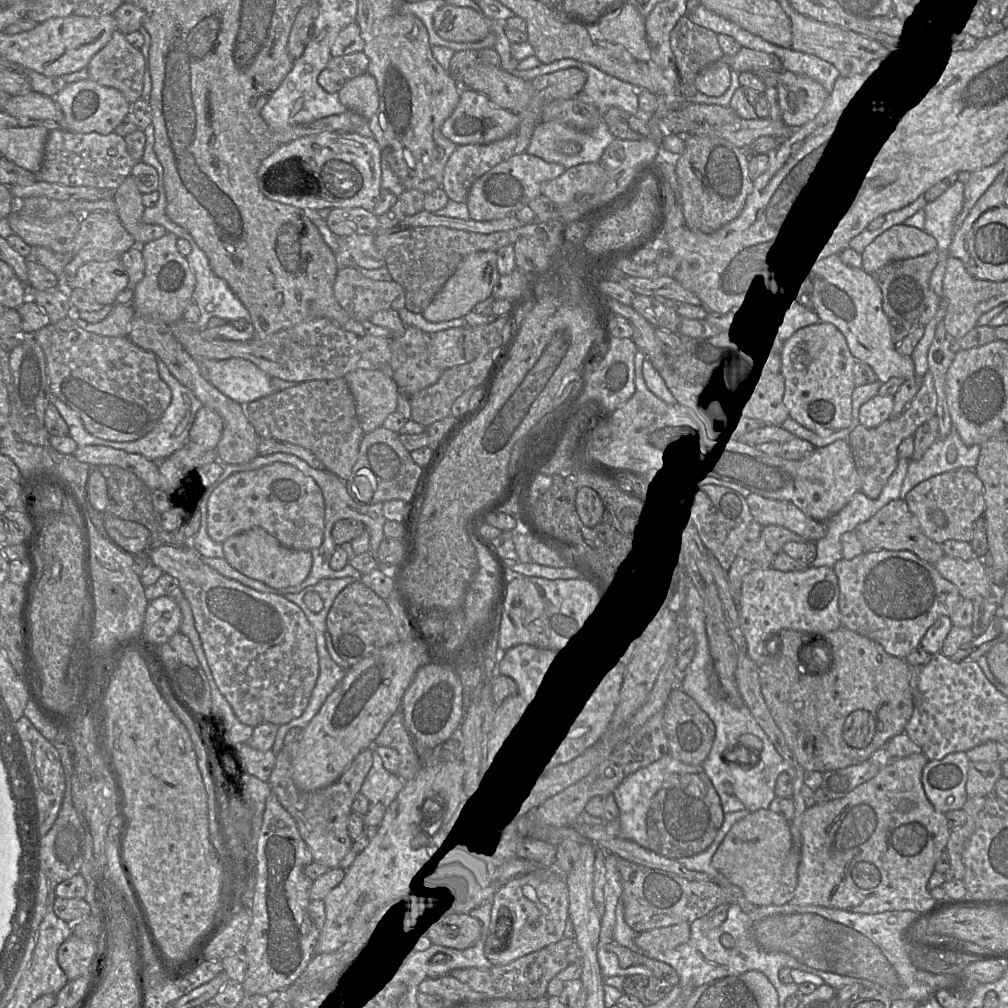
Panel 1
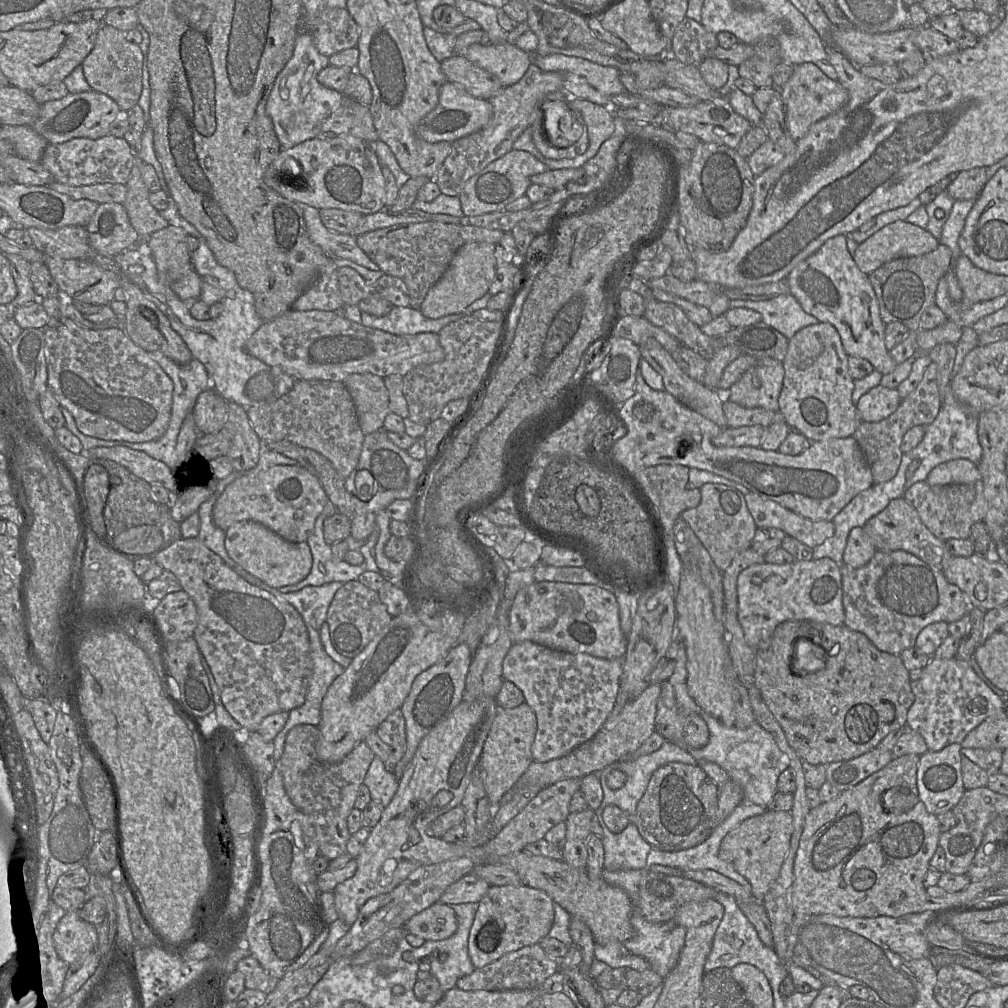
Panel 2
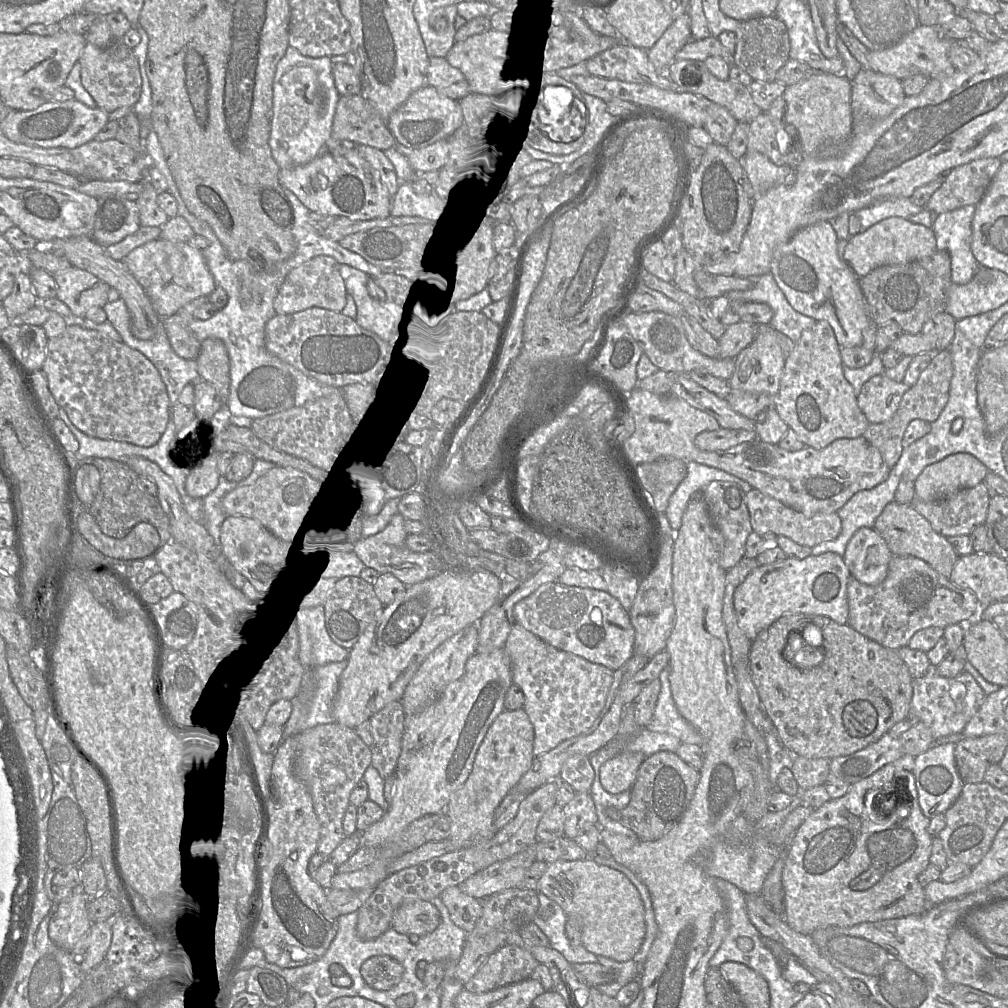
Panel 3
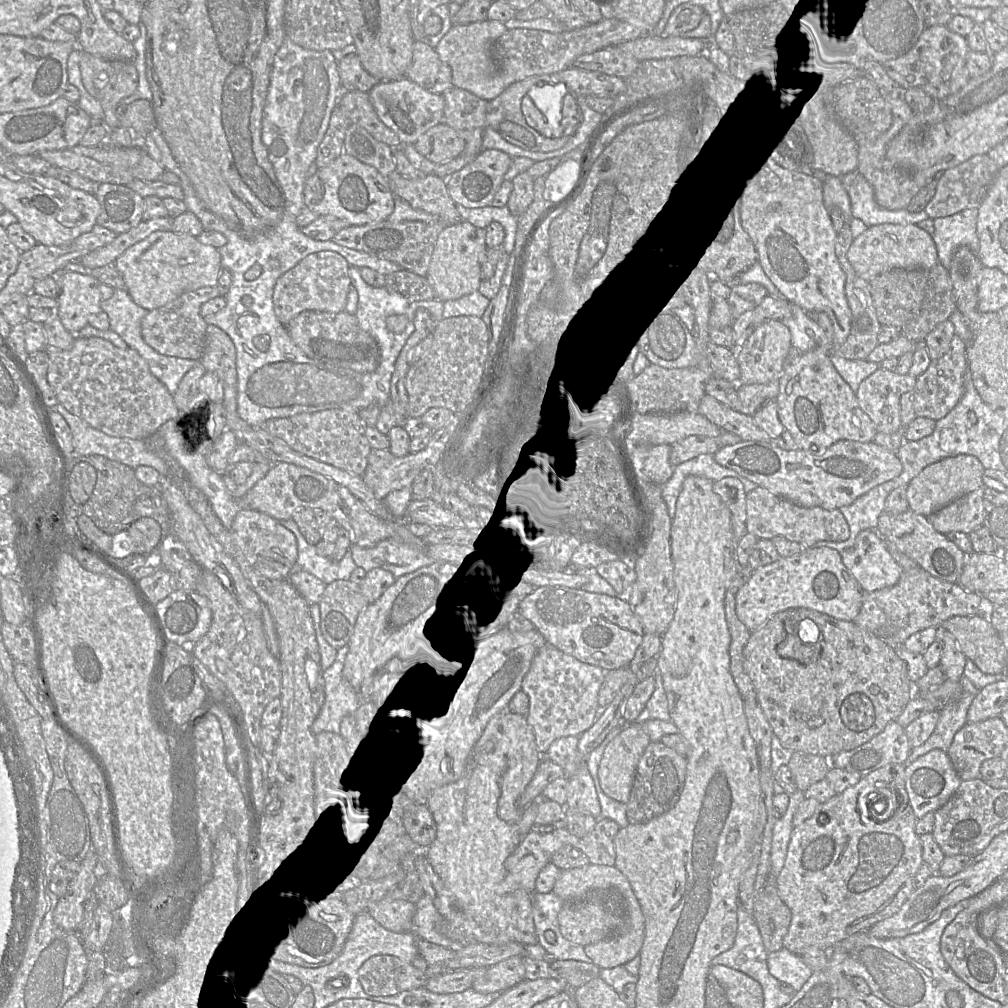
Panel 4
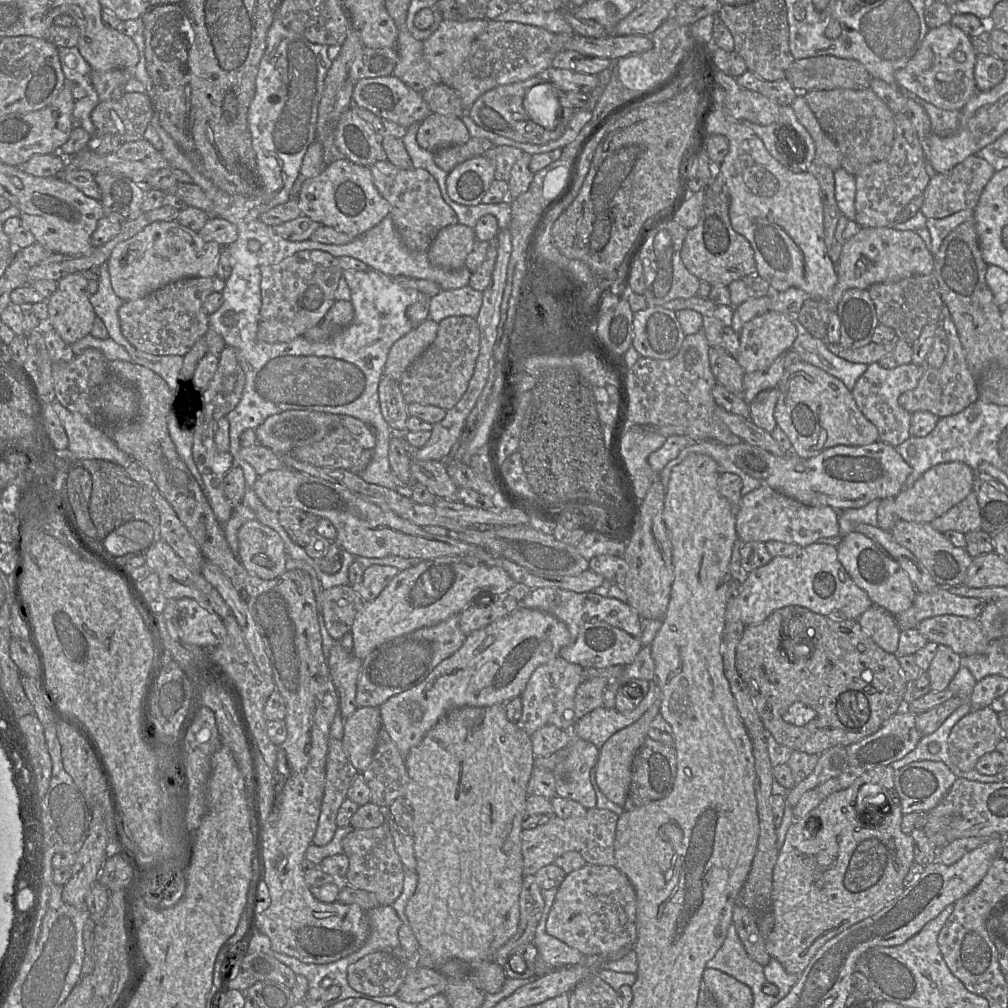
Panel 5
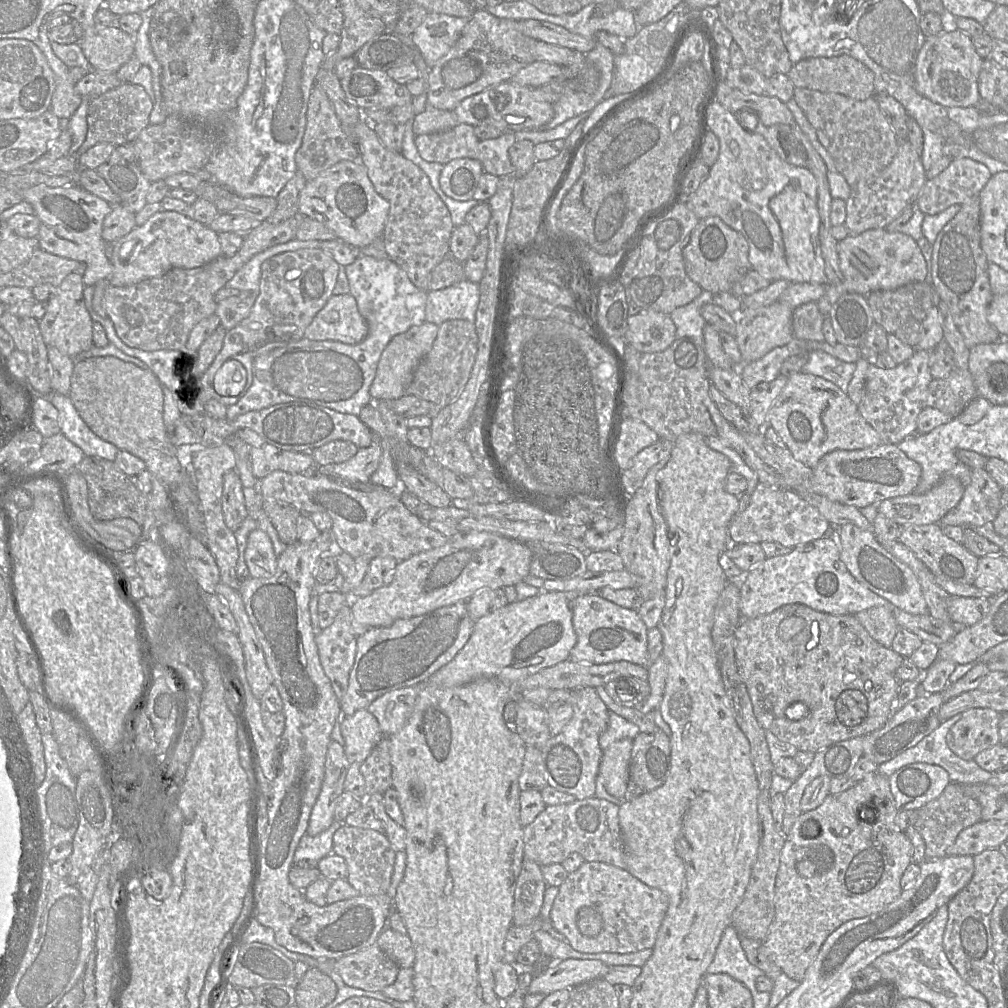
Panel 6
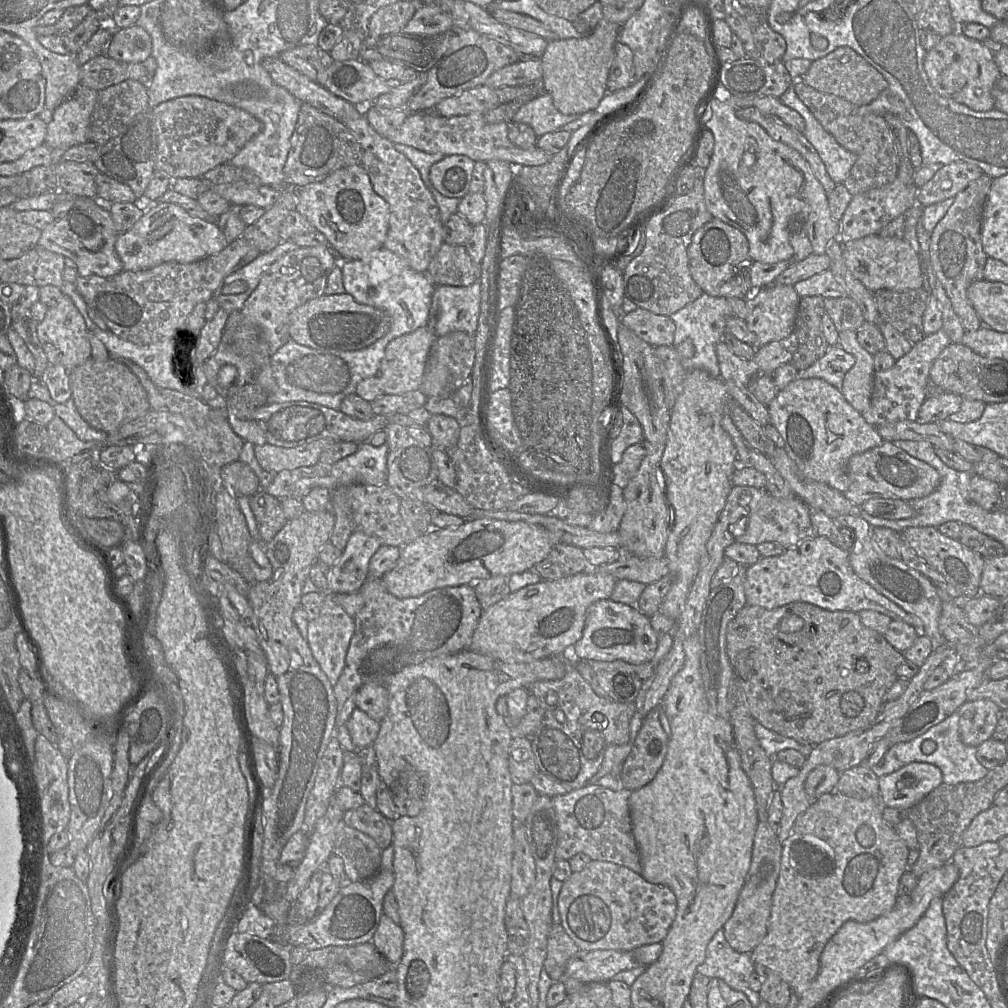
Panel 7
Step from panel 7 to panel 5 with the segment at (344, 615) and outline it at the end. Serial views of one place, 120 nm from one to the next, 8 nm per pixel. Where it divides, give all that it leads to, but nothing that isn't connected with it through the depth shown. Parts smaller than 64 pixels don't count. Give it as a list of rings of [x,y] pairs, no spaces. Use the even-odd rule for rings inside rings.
[[[335,641],[329,651],[327,664],[339,698],[339,711],[344,719],[357,709],[357,680],[362,661]]]

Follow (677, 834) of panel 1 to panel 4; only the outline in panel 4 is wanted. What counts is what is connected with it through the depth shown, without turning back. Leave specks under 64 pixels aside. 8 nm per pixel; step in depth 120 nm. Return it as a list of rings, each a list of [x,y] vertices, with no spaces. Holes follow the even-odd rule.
[[[650,742],[639,759],[630,797],[626,803],[629,824],[641,824],[672,809],[683,790],[687,760],[662,742]]]

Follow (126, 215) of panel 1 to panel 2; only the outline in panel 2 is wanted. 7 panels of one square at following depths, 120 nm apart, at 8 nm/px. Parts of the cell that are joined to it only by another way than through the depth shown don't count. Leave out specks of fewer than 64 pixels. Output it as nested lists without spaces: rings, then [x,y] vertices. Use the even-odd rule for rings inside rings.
[[[135,154],[135,163],[126,186],[126,198],[123,206],[127,211],[133,228],[142,239],[169,225],[160,212],[149,201],[150,191],[142,177],[142,161]]]

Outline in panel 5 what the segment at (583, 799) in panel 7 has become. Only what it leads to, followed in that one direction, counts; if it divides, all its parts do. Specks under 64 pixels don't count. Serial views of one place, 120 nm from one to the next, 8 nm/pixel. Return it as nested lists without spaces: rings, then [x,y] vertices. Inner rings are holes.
[[[590,808],[581,817],[560,818],[554,816],[548,822],[534,828],[522,829],[521,848],[523,876],[535,875],[544,866],[568,851],[579,852],[586,864],[615,866],[614,841],[619,816],[607,809]]]

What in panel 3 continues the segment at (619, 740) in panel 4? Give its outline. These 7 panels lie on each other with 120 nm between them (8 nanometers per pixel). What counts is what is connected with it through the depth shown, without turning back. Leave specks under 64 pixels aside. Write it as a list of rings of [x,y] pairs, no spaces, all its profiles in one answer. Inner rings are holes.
[[[623,750],[607,760],[600,768],[600,781],[605,791],[618,794],[630,790],[644,759],[641,753]]]

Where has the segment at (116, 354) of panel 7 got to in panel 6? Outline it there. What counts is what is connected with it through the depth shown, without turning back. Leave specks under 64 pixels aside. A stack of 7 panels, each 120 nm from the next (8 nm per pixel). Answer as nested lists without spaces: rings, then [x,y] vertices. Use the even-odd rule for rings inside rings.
[[[84,286],[83,297],[85,306],[93,322],[98,322],[104,327],[109,343],[115,345],[125,354],[144,362],[157,376],[162,385],[167,387],[171,392],[189,392],[190,390],[184,389],[182,383],[180,385],[179,381],[183,365],[187,364],[187,362],[184,362],[187,358],[185,354],[179,350],[144,351],[125,344],[117,335],[113,322],[108,317],[102,317],[94,311],[92,299],[95,287],[97,286]]]

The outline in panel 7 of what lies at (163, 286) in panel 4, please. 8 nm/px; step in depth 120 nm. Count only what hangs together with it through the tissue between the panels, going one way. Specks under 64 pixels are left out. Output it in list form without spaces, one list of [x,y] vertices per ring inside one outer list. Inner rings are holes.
[[[154,202],[126,232],[118,235],[115,250],[125,271],[153,268],[164,262],[188,264],[215,255],[227,242],[215,219],[202,220],[188,214],[177,204]]]

